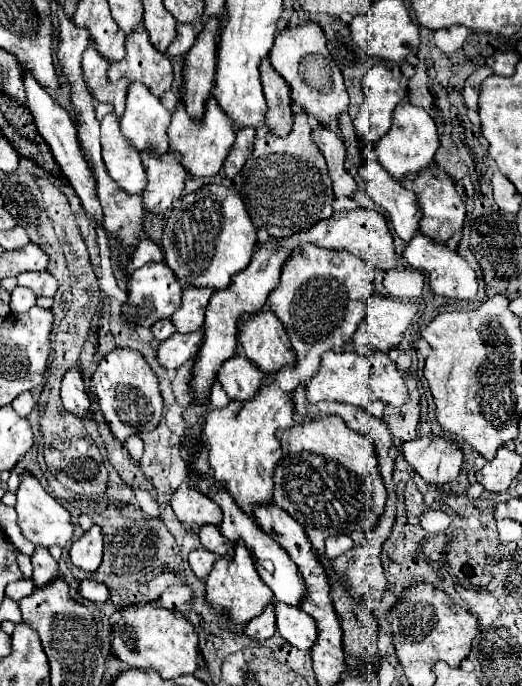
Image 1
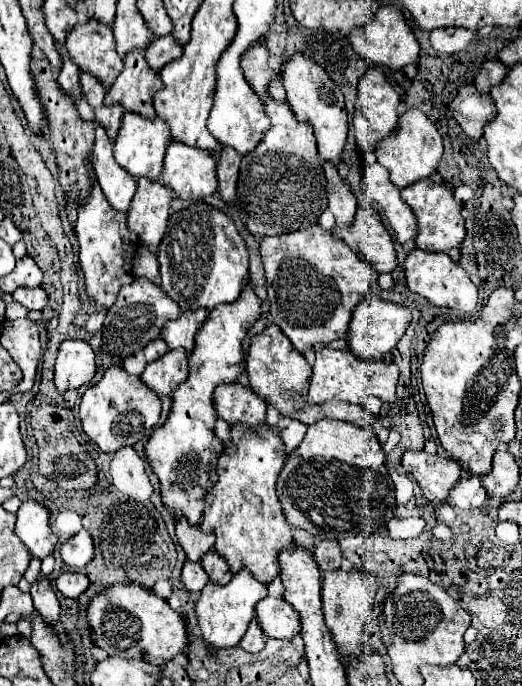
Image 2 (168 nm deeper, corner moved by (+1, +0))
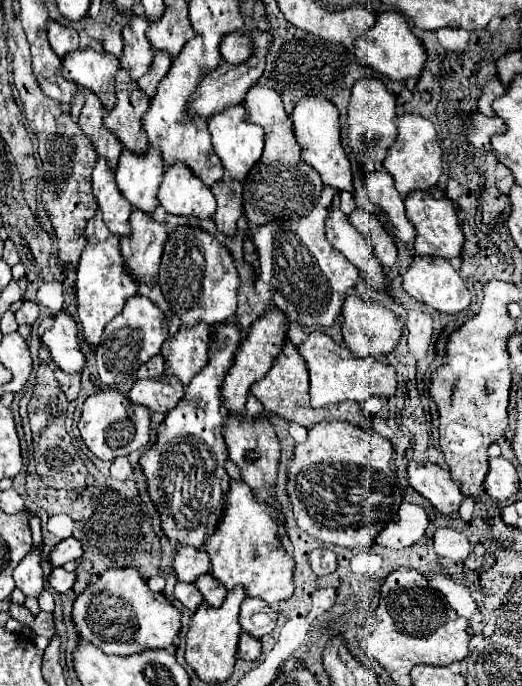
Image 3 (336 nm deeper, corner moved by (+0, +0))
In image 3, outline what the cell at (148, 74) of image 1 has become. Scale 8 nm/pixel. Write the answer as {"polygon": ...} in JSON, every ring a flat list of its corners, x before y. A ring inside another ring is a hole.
{"polygon":[[125,69,117,71,117,105,103,117,103,125,117,135,121,145,137,155,147,153,147,139,141,117,149,107,149,97,131,81]]}

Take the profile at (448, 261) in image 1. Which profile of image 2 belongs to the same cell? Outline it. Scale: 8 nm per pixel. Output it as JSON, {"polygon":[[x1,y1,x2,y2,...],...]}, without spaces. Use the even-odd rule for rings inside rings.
{"polygon":[[412,249,404,261,404,273,406,273,406,283,408,289,426,297,432,305,438,307,450,307,458,311,470,313,476,307,478,299,478,289,466,275,466,271,454,263,446,253,426,253,422,249]]}

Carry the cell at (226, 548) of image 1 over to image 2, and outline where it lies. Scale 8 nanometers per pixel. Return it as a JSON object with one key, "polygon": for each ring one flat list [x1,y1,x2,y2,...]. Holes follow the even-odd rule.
{"polygon":[[214,551,206,553,206,557,202,557,202,567,206,569,206,573,210,575,212,581,222,583,222,585,228,583,232,577,230,569,226,569,226,561,222,561,222,557,218,557,218,553,214,553]]}

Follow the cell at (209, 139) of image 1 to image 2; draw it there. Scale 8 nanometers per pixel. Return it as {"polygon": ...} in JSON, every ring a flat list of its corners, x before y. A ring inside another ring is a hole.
{"polygon":[[170,139,164,157,162,183,174,189,182,199,204,199,218,187,216,159,218,157,206,149,194,149]]}

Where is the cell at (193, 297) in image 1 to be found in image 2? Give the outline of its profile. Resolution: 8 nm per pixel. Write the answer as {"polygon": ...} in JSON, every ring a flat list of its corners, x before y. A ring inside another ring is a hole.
{"polygon":[[196,309,196,311,184,311,176,321,168,321,160,333,160,337,168,343,170,349,184,347,188,353,194,347,194,335,198,333,200,325,204,323,208,315,208,309]]}

